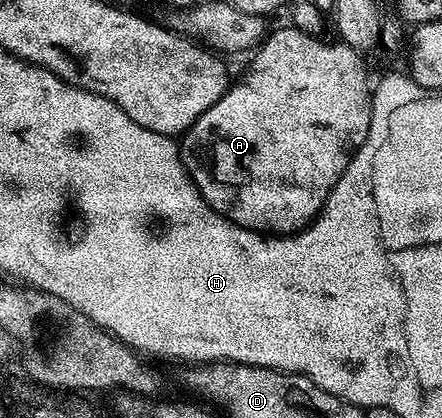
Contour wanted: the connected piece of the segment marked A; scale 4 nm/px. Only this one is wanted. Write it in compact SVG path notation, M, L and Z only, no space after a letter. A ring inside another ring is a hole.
M286 28L277 30L275 34L272 32L254 50L253 56L255 58L252 59L247 74L236 85L234 82L228 88L227 94L221 99L217 99L217 103L213 103L213 107L209 107L209 111L205 111L205 115L201 115L201 119L197 119L197 123L193 123L190 129L182 134L181 140L178 142L179 155L183 159L183 165L193 179L193 183L198 187L207 206L235 225L240 225L243 229L252 229L253 232L264 235L299 233L318 217L327 201L327 196L333 191L337 179L341 179L345 167L351 162L353 152L351 137L361 139L365 135L369 135L369 123L371 122L371 94L373 89L370 84L367 86L367 69L363 66L364 58L360 53L342 43L325 45L327 43L324 40L305 35L300 29Z

